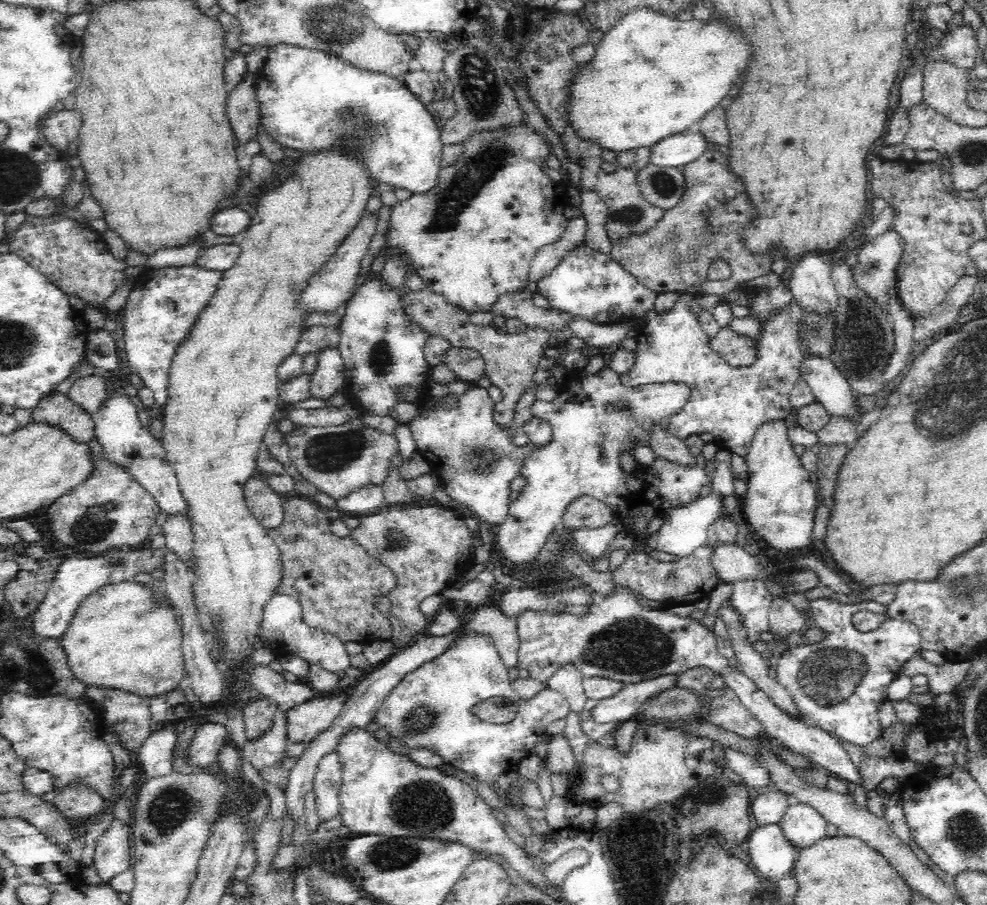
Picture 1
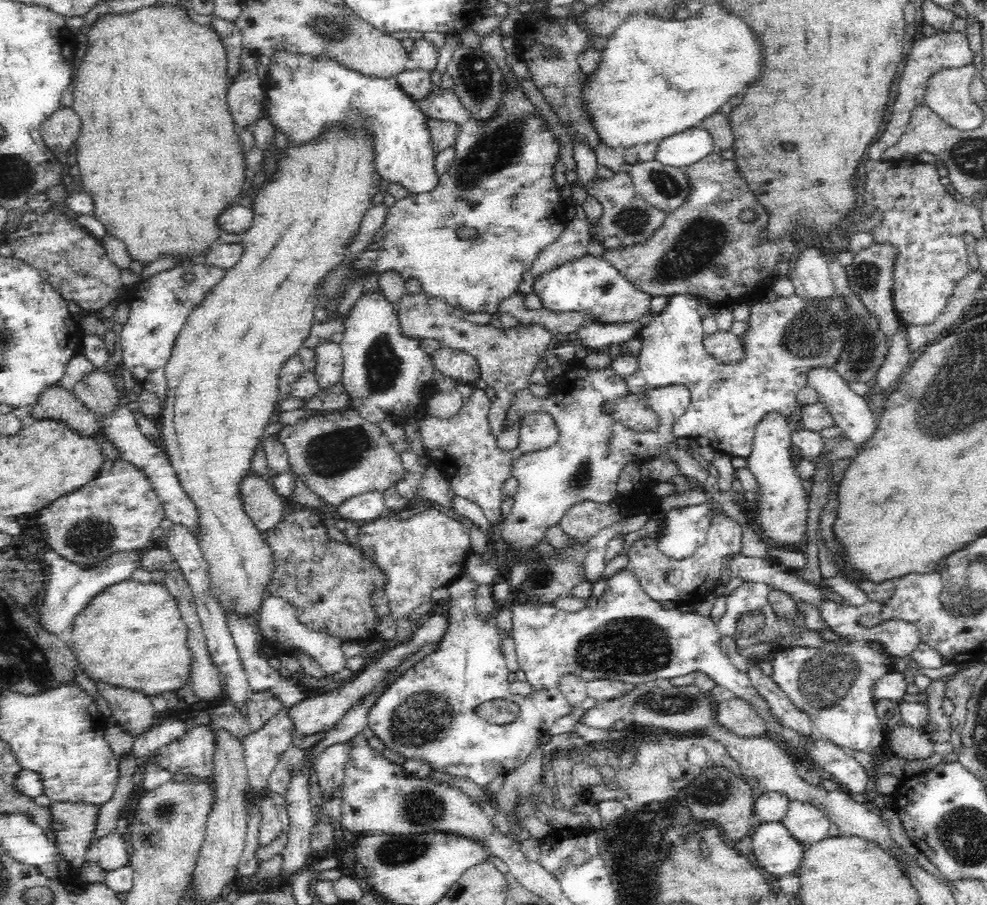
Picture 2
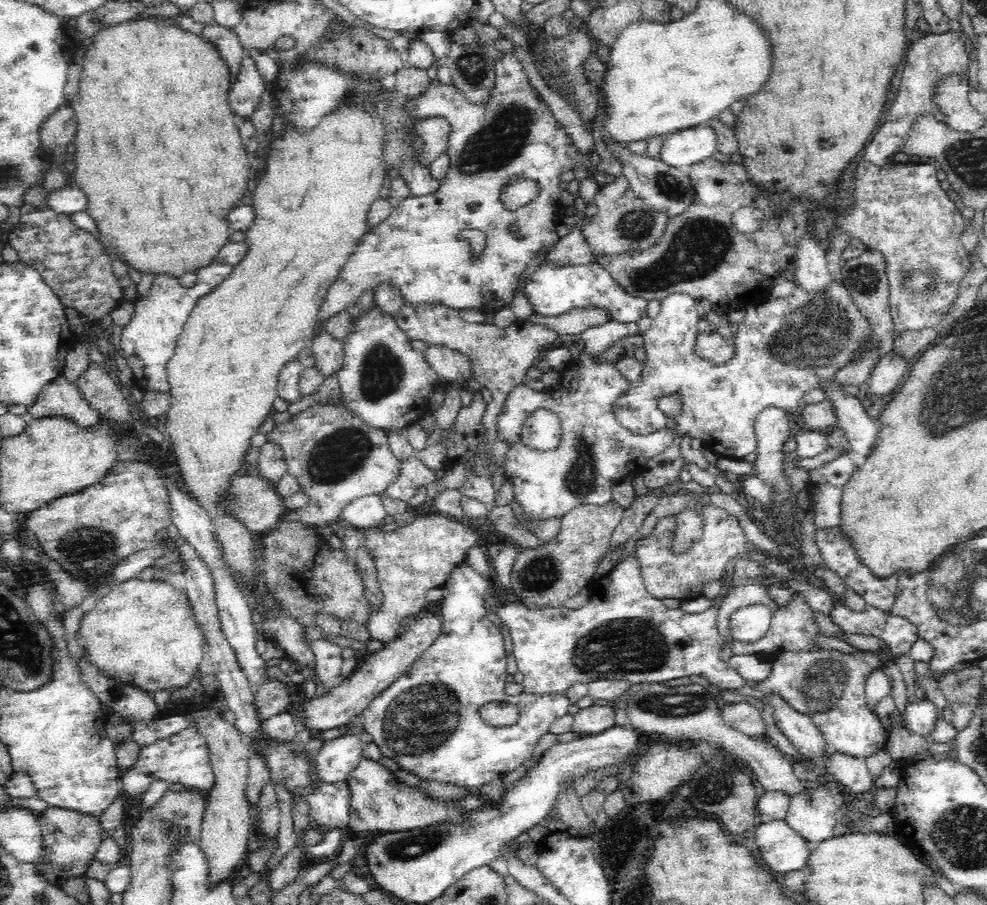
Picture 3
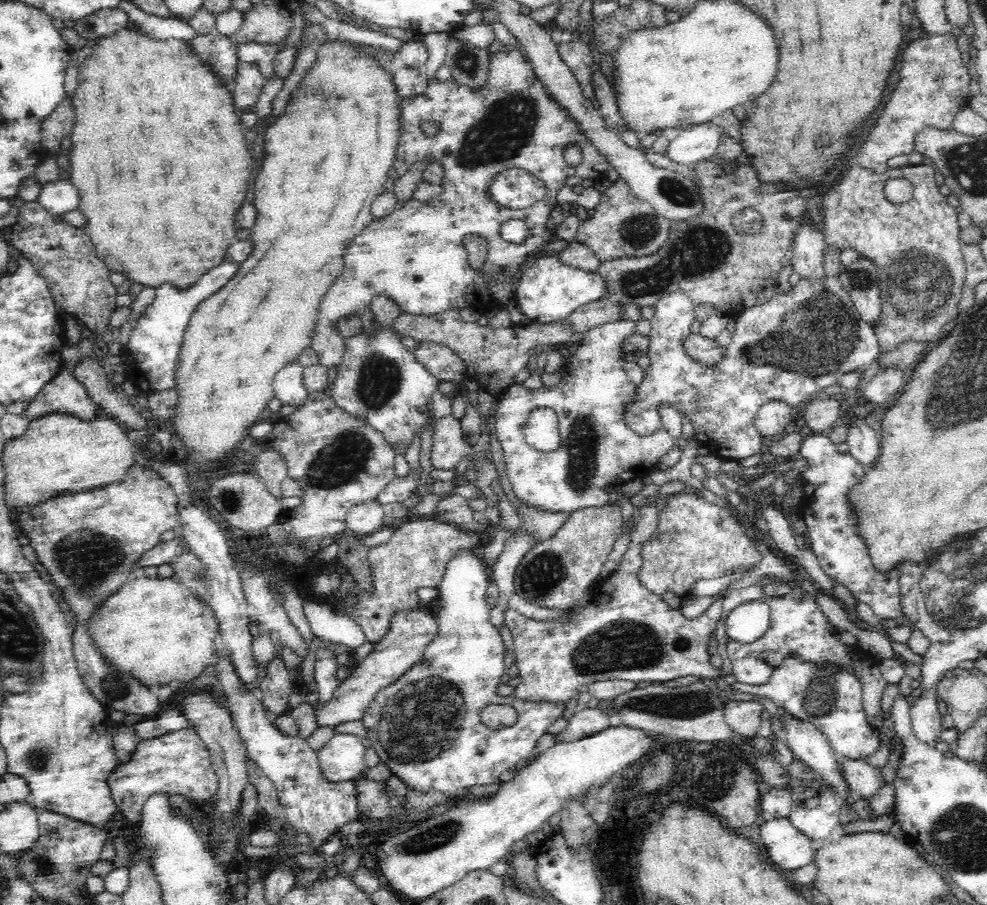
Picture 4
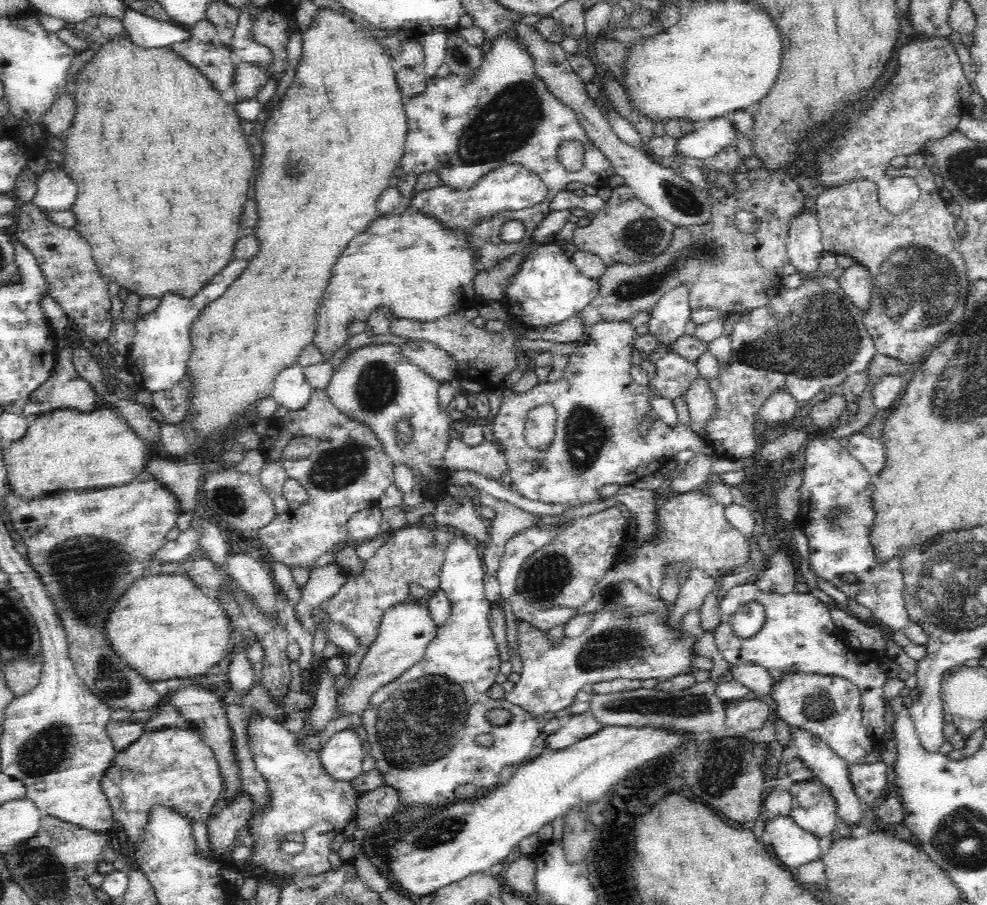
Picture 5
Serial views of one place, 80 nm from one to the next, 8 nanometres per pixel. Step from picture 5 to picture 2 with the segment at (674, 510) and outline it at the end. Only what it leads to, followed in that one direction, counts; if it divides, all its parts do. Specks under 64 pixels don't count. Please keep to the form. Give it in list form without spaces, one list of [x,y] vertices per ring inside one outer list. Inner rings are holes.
[[[719,509],[712,518],[712,524],[710,524],[704,544],[690,557],[673,559],[665,556],[657,549],[656,538],[663,526],[664,524],[660,522],[655,533],[656,536],[644,536],[644,538],[632,542],[628,552],[628,562],[623,564],[621,570],[634,576],[646,596],[656,602],[672,600],[678,605],[702,603],[706,596],[715,591],[720,583],[724,556],[740,552],[742,527],[735,519],[727,516],[722,509]]]

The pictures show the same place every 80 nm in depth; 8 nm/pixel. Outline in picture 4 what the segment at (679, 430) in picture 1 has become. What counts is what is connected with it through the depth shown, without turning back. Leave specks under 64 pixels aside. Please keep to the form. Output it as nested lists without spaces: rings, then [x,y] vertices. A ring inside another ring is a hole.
[[[826,276],[822,282],[800,279],[788,294],[773,294],[762,304],[745,308],[735,316],[735,331],[728,343],[725,360],[714,366],[693,360],[684,346],[692,332],[692,322],[696,320],[692,299],[686,293],[676,291],[663,295],[655,305],[656,312],[647,335],[650,368],[645,371],[642,382],[635,385],[635,395],[625,404],[623,421],[638,436],[648,436],[659,429],[659,405],[667,403],[684,418],[690,418],[695,442],[708,454],[726,460],[739,461],[760,452],[762,439],[755,427],[755,418],[764,404],[783,402],[796,408],[816,392],[836,384],[839,374],[860,367],[867,369],[882,354],[874,326],[862,318],[849,292],[835,276]]]

